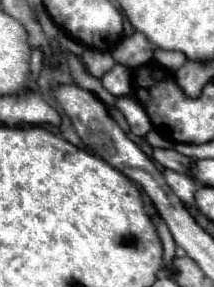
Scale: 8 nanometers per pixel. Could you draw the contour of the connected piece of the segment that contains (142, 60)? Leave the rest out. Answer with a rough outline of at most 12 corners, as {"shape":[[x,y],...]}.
{"shape":[[138,31],[124,37],[112,57],[128,69],[150,63],[154,47]]}

